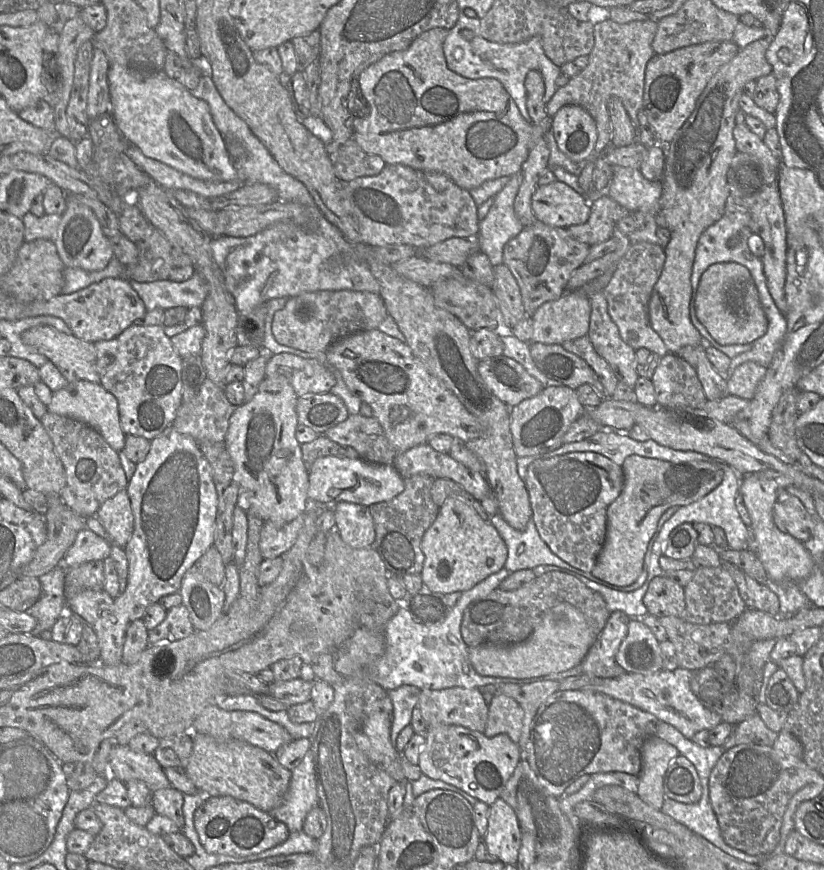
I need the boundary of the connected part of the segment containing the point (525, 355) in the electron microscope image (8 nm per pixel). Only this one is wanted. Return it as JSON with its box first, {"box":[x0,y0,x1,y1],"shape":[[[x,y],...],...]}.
{"box":[497,330,564,387],"shape":[[[501,330],[497,331],[503,342],[503,356],[509,357],[521,364],[524,369],[533,377],[535,377],[544,387],[545,386],[564,386],[558,381],[550,379],[542,374],[530,354],[529,344],[527,342],[520,341],[511,332]]]}

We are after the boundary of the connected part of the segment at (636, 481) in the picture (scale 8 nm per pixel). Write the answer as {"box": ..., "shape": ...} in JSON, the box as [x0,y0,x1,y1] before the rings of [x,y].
{"box":[590,455,723,586],"shape":[[[629,455],[622,464],[624,485],[619,496],[607,508],[604,546],[590,572],[616,586],[633,584],[642,572],[649,541],[662,514],[673,506],[696,502],[723,480],[721,462],[692,461],[674,464],[669,461]]]}

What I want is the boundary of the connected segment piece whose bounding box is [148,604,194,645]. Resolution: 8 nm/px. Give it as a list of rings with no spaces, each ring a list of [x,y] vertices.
[[[182,604],[167,610],[165,619],[148,631],[150,645],[184,639],[194,632],[189,612]]]

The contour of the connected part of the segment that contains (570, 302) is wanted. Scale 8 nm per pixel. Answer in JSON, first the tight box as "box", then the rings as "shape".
{"box":[531,225,630,344],"shape":[[[615,225],[612,237],[615,239],[617,247],[615,252],[617,253],[618,260],[612,263],[612,265],[599,277],[591,281],[583,288],[574,291],[565,291],[557,300],[548,301],[540,306],[532,315],[533,334],[531,341],[544,344],[560,344],[574,340],[588,334],[591,305],[589,296],[596,291],[603,291],[611,280],[620,259],[624,256],[630,246],[629,237],[623,234]]]}

